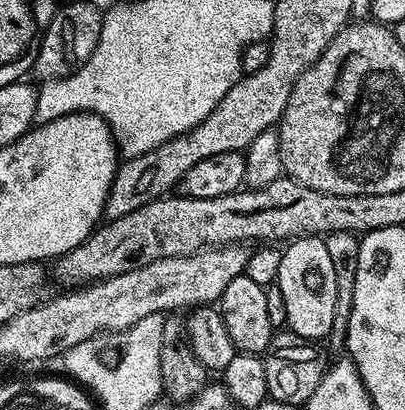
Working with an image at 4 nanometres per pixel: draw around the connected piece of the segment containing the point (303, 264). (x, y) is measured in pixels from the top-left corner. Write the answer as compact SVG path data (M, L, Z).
M321 237L295 238L282 250L277 286L284 292L286 326L298 340L325 339L336 316L336 272Z

